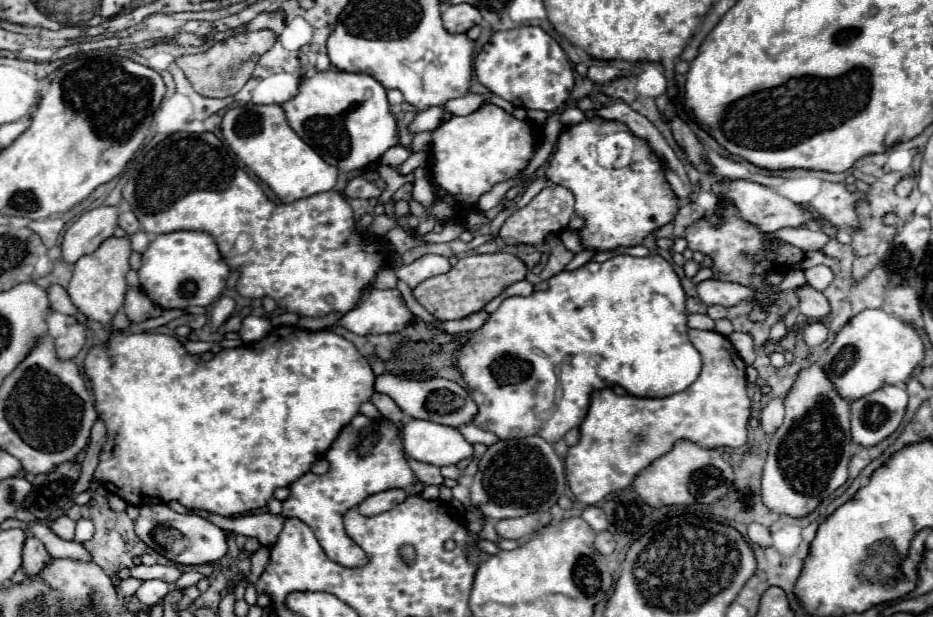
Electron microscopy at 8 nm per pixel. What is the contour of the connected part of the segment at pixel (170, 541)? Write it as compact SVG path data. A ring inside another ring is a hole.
M145 504L141 506L141 514L135 520L135 532L139 538L153 548L155 552L163 554L165 558L189 566L189 564L207 564L217 562L219 556L225 556L227 552L227 540L225 532L211 524L209 520L201 516L191 514L177 514L167 504Z

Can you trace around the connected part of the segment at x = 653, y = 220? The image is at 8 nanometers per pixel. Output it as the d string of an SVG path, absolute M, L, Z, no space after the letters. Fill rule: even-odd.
M599 116L585 118L575 126L567 126L559 134L557 150L545 172L553 184L561 184L573 192L575 214L585 220L583 228L579 230L579 240L585 250L605 252L621 246L637 246L653 230L669 224L679 210L679 198L665 180L663 166L647 140L641 140L633 134L631 164L623 170L605 170L597 164L599 138L615 132L631 131L623 122L605 120Z

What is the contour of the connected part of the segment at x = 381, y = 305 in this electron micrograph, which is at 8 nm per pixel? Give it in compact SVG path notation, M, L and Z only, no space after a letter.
M373 290L369 294L369 300L365 300L357 310L347 312L339 324L355 334L397 334L405 330L411 318L413 318L413 312L405 306L399 290Z

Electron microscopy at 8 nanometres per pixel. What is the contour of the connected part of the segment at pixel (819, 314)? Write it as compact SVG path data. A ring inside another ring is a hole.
M809 284L797 288L797 298L799 298L799 312L805 314L809 320L823 320L831 310L827 298Z

